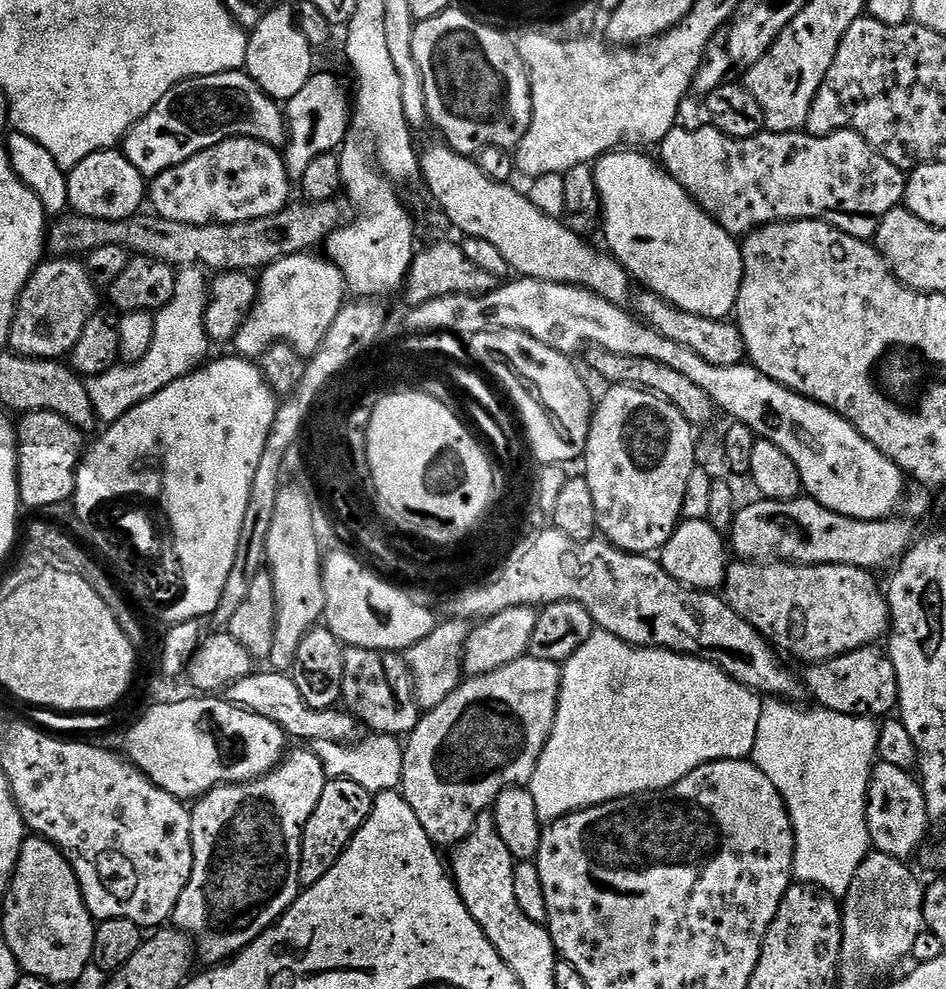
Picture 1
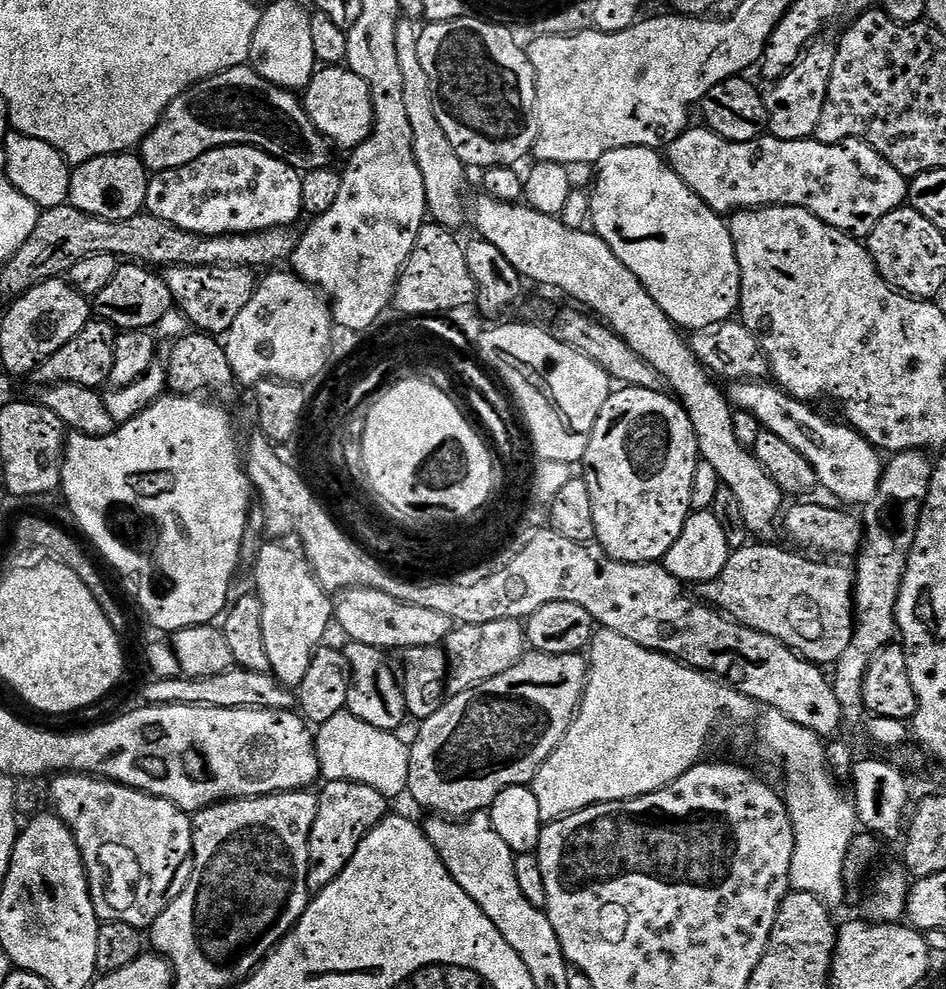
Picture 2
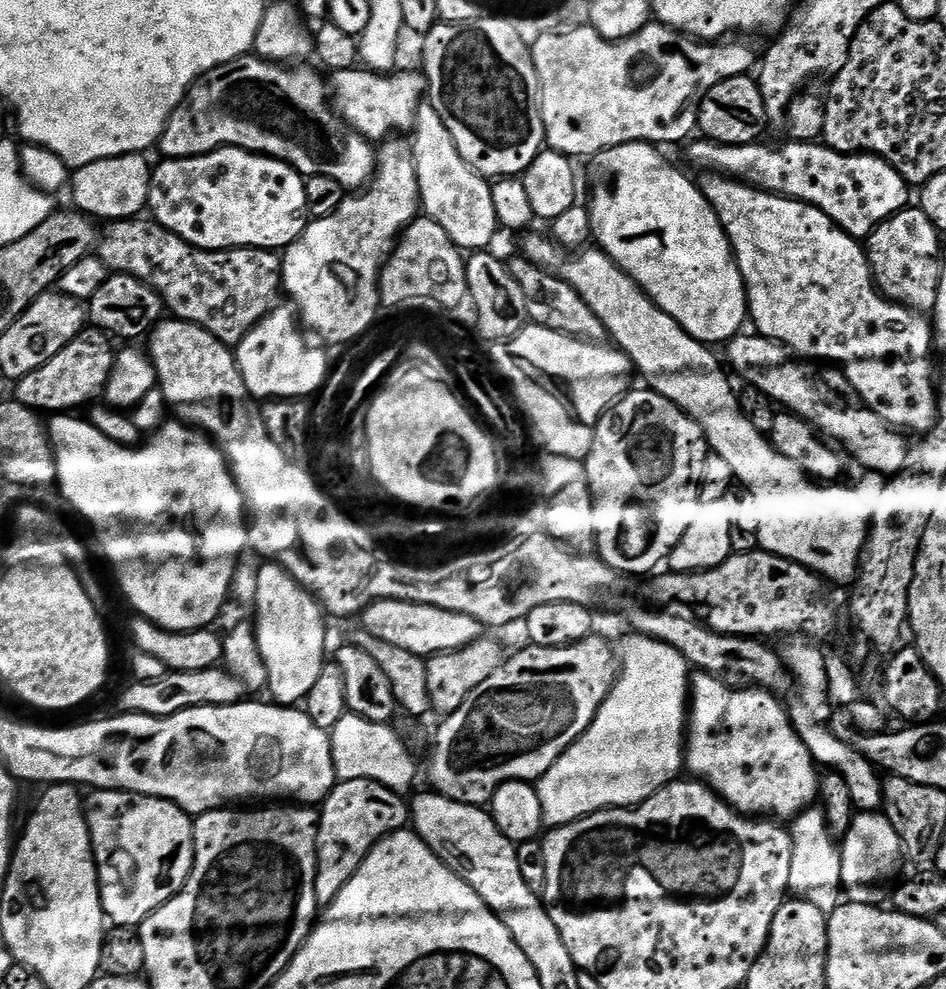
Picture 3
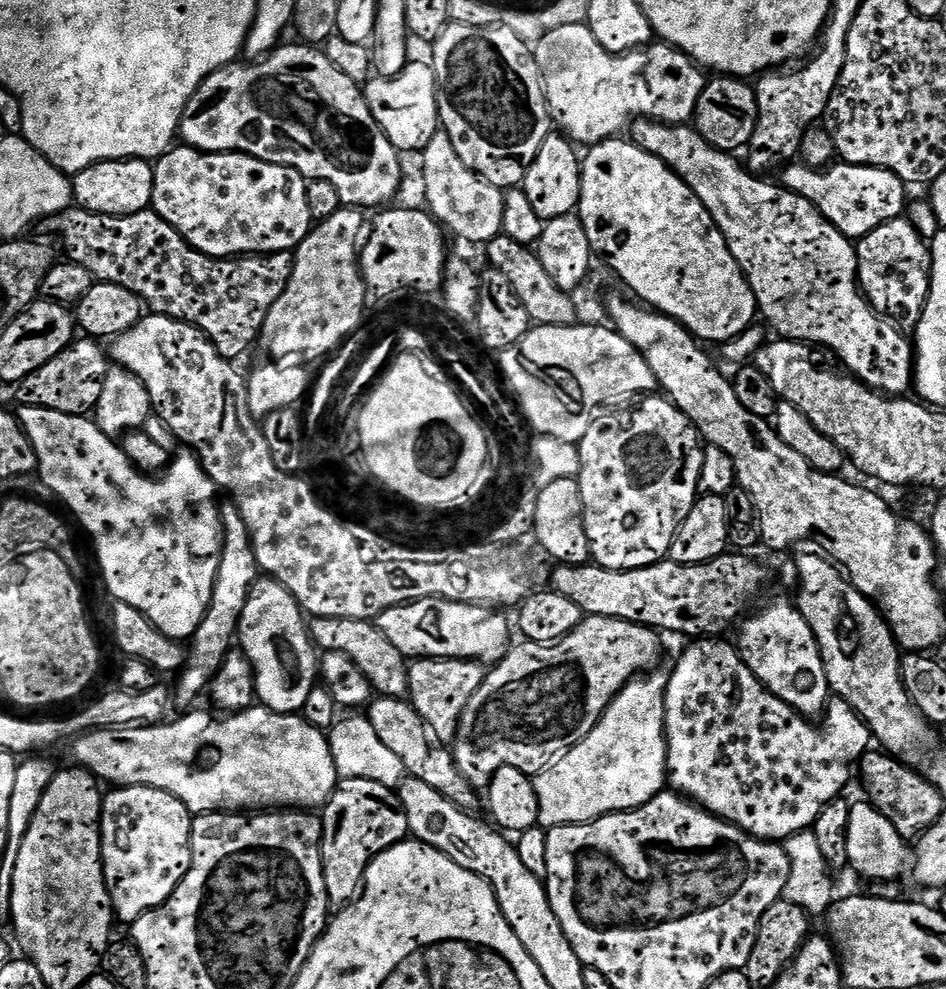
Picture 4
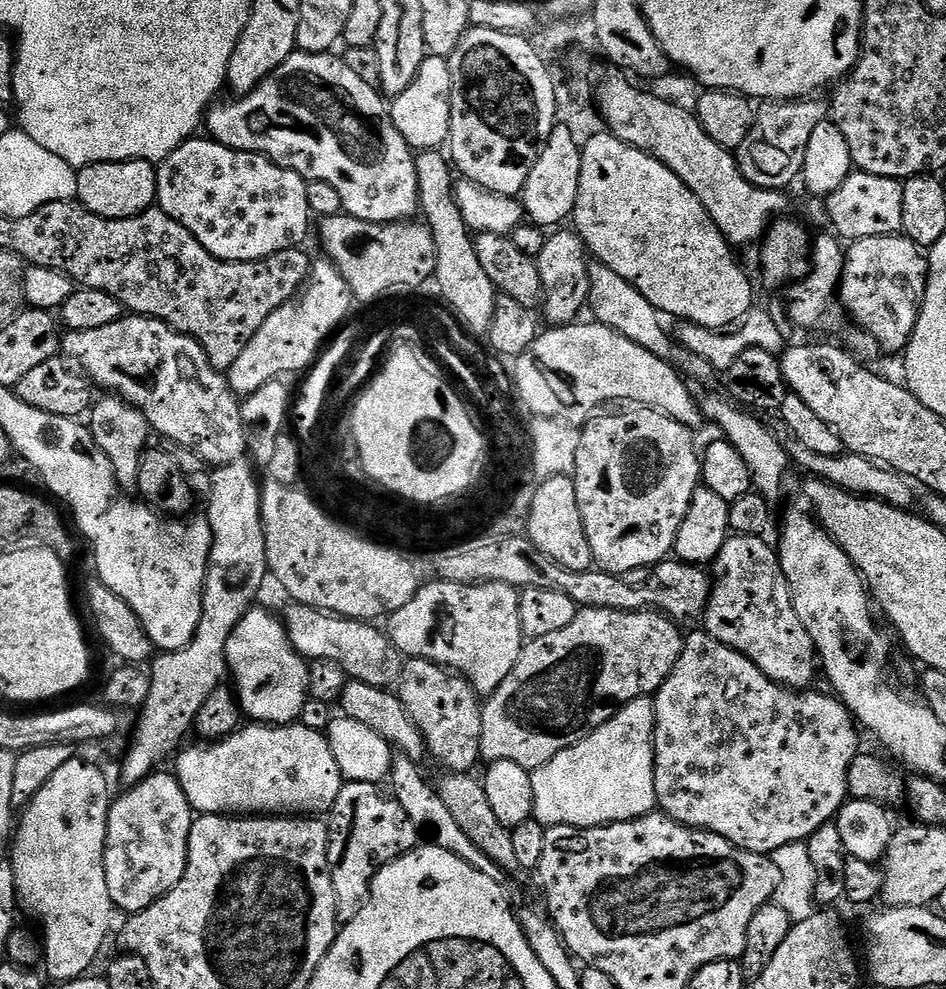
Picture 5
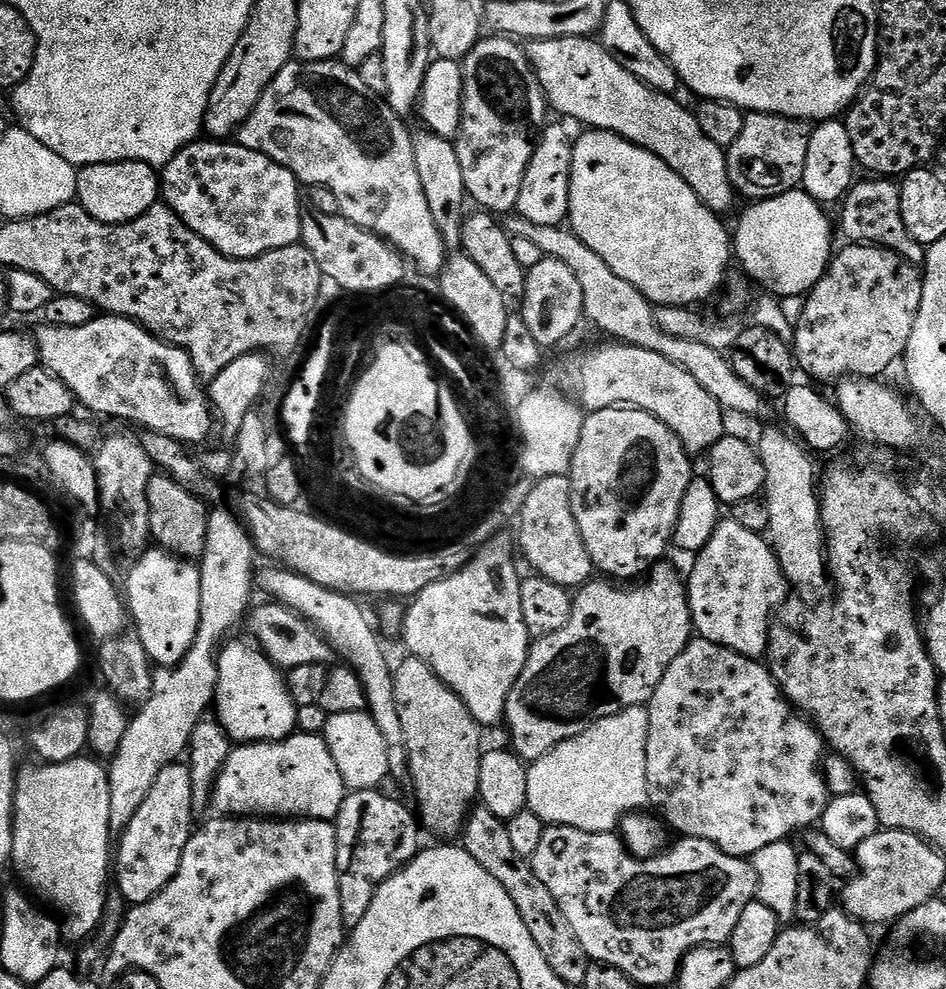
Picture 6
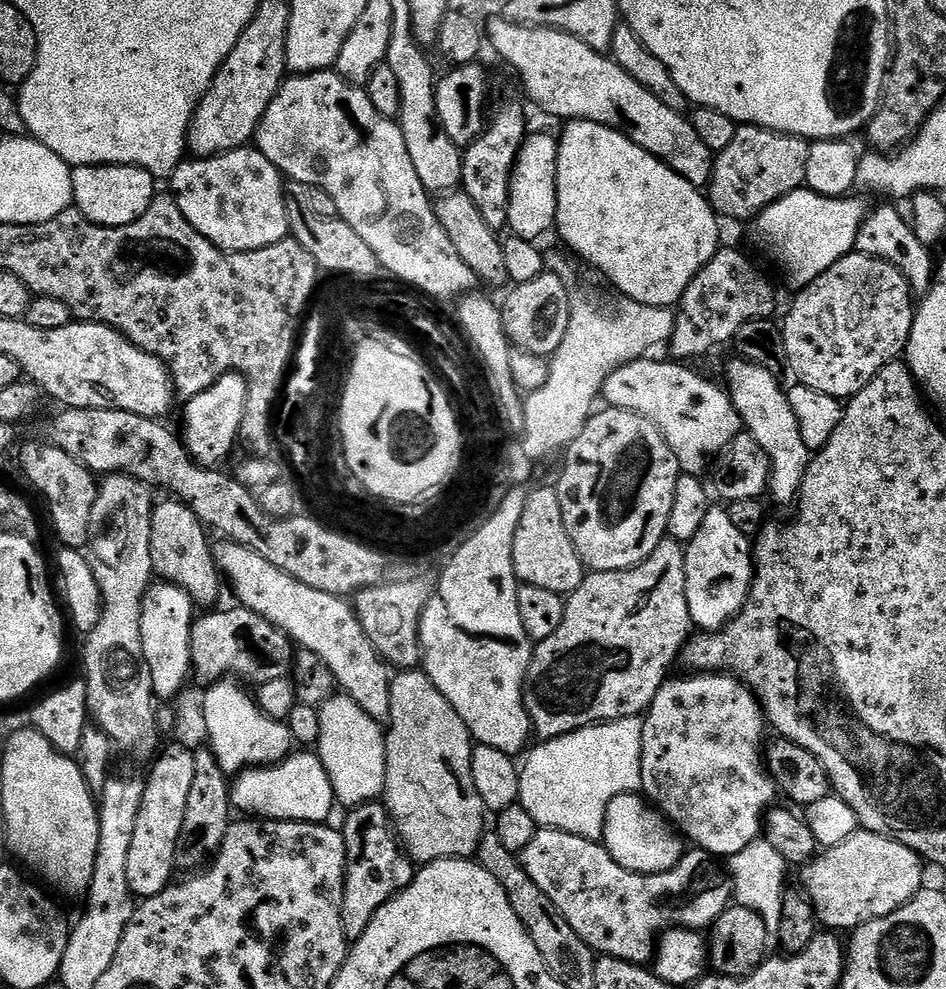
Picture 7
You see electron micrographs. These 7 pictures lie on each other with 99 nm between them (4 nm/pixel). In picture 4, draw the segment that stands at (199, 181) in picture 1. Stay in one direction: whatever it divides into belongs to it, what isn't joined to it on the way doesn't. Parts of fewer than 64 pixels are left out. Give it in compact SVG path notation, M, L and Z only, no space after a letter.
M173 146L155 161L151 211L157 212L182 234L191 248L213 258L239 258L270 252L292 252L314 227L306 202L308 181L302 173L271 164L244 152L199 152L197 148Z

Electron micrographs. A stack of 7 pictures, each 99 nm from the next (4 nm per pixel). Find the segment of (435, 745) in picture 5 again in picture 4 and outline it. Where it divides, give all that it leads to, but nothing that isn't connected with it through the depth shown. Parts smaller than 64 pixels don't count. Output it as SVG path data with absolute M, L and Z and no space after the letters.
M435 656L416 658L408 665L408 696L430 733L440 742L455 741L464 708L474 698L486 675L479 660L437 660Z

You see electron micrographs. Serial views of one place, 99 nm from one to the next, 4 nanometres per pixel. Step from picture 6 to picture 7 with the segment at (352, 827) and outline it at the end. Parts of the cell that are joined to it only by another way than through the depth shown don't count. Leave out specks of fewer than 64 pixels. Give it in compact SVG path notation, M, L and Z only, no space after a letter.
M369 802L351 809L342 827L346 867L344 870L344 934L349 941L362 938L374 914L411 884L414 864L402 851L391 815L383 803Z

